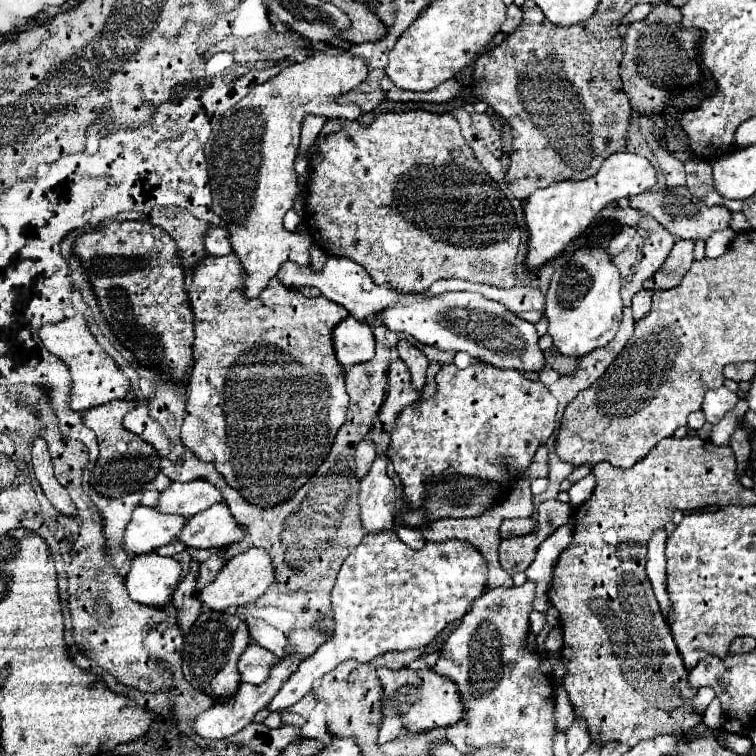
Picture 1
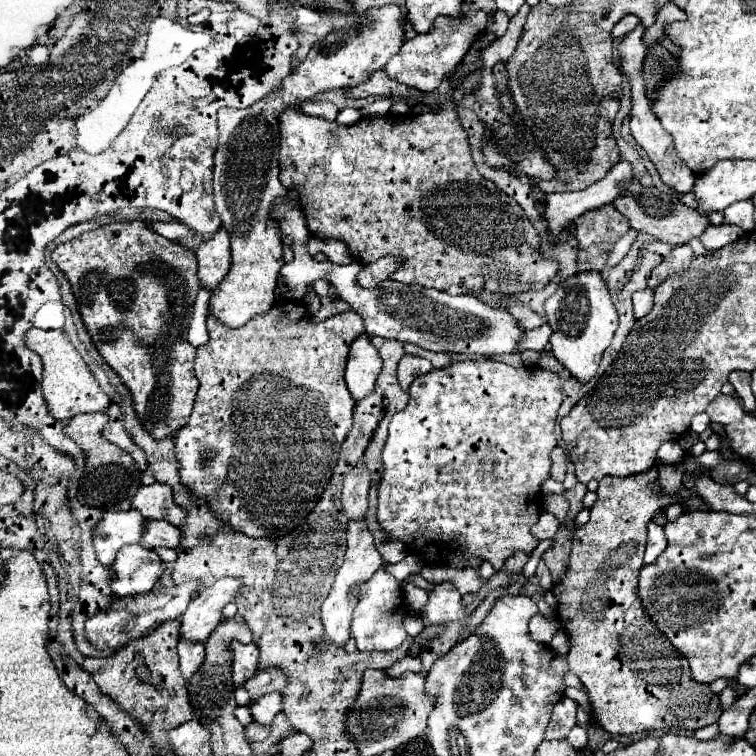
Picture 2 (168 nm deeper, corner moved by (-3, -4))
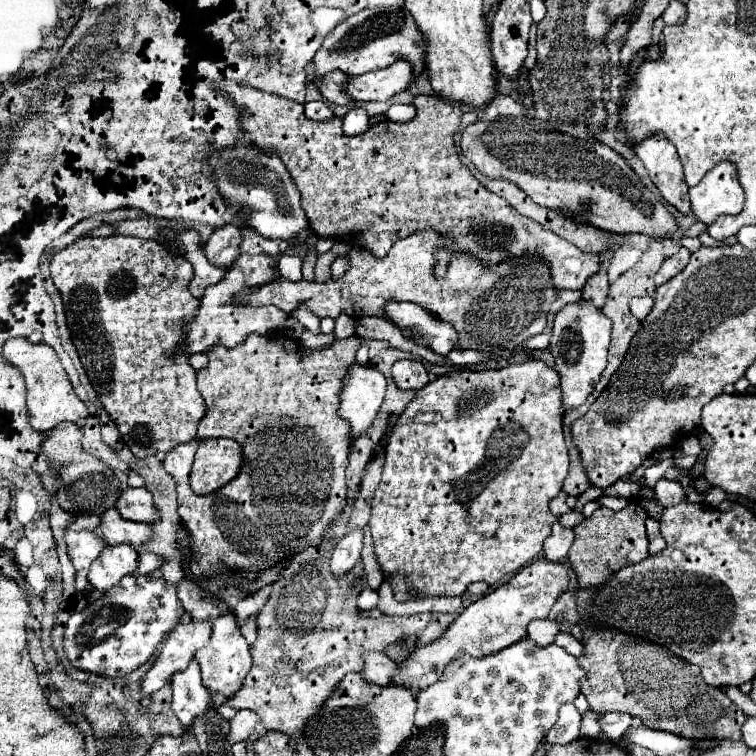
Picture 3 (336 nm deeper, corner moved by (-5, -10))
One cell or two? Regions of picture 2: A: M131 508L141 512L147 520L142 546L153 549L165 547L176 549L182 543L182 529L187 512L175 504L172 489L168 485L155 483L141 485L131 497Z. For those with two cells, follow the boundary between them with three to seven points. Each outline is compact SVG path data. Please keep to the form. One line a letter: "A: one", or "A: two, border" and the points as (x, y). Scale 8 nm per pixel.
A: two, border (147, 520), (164, 519), (177, 527)

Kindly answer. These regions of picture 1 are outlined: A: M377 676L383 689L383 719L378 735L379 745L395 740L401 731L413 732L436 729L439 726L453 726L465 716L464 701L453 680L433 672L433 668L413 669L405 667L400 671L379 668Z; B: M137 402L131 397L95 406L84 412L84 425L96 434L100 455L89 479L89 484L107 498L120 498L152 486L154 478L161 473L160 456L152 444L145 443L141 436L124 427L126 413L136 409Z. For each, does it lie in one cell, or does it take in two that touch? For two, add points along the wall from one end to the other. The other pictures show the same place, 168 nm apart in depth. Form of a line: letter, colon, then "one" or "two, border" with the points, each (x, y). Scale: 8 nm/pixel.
A: one
B: one

